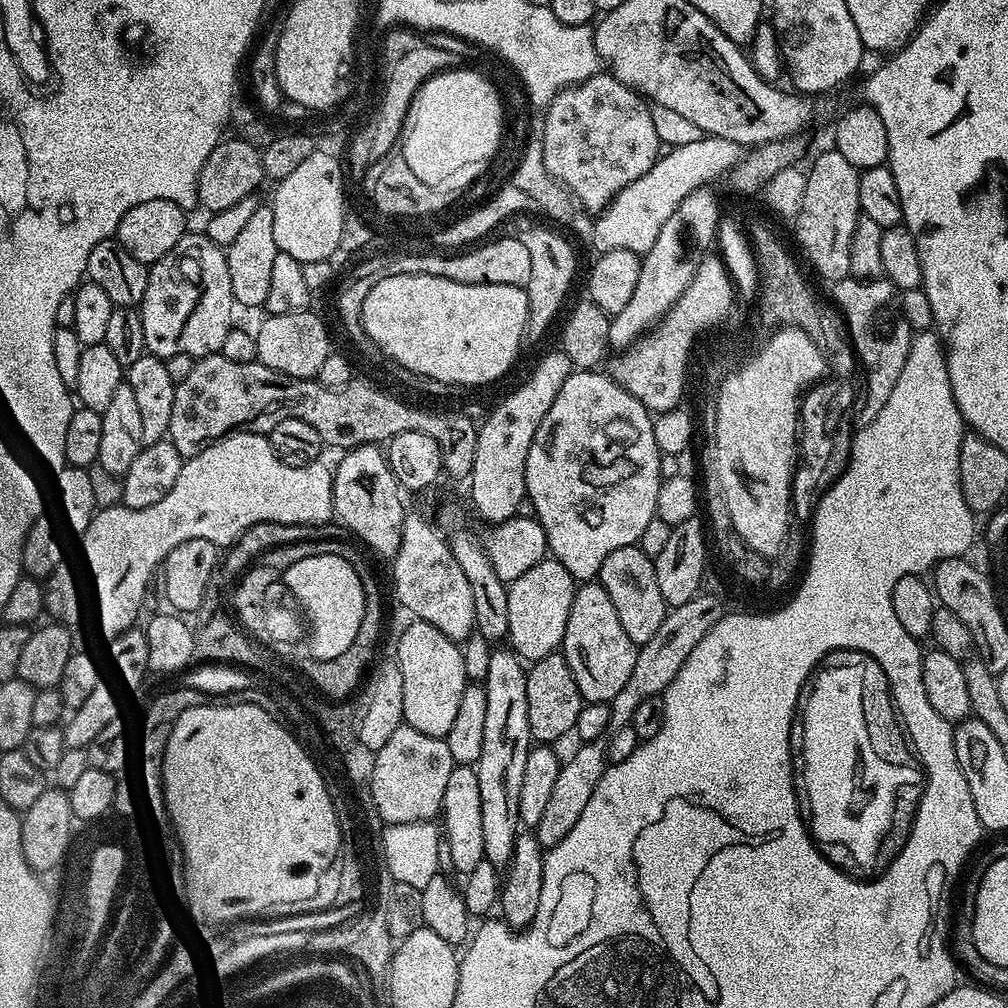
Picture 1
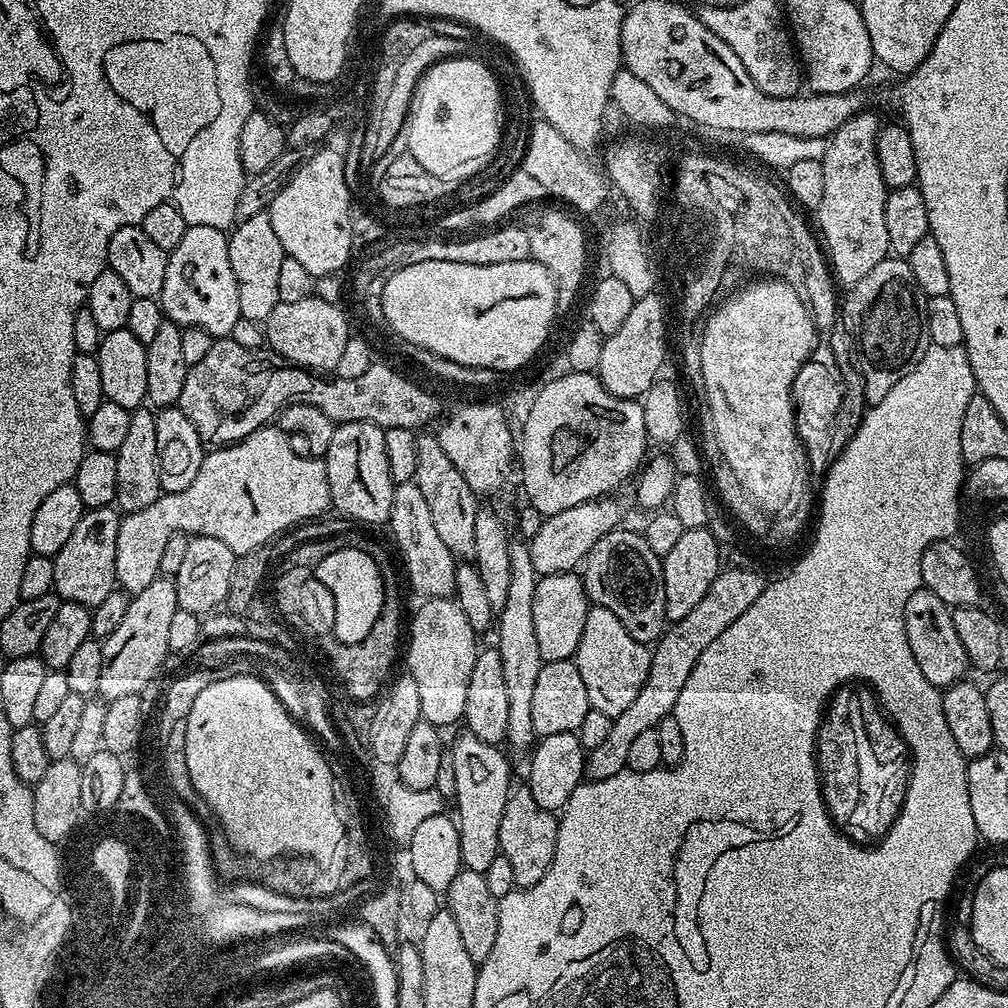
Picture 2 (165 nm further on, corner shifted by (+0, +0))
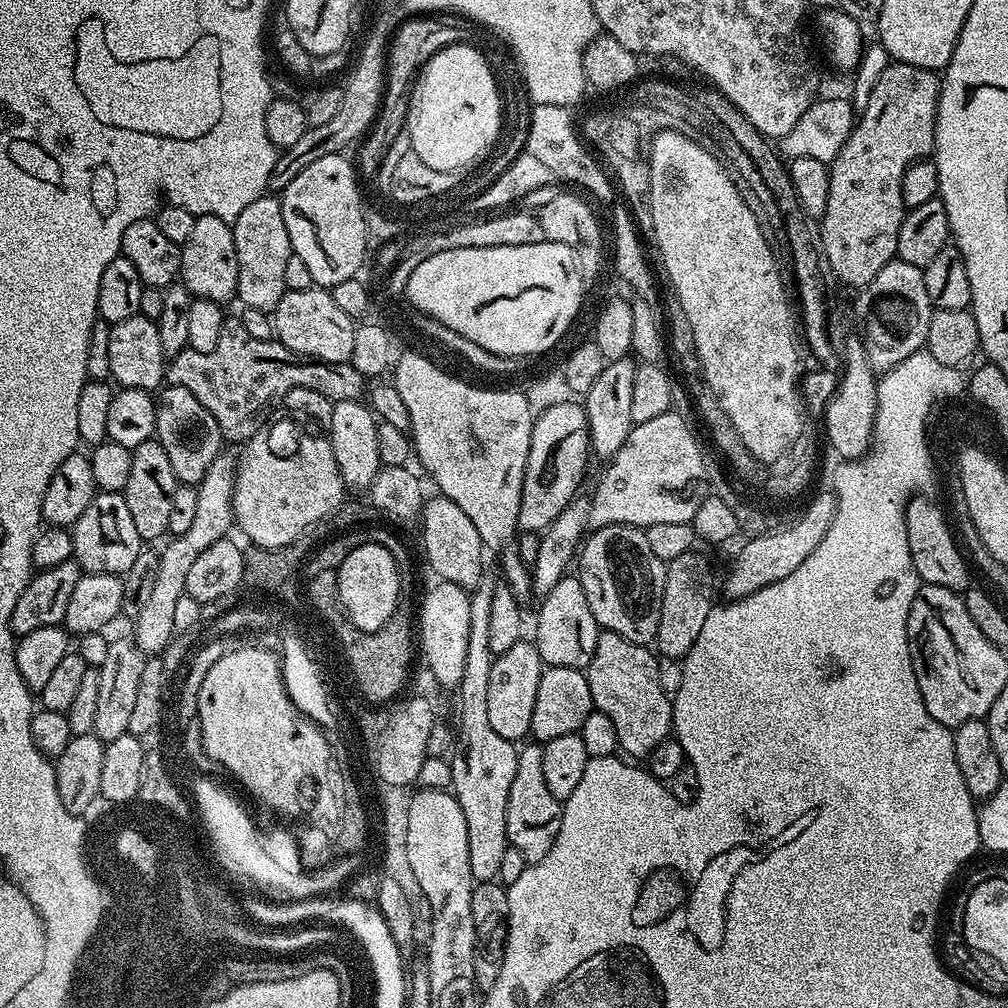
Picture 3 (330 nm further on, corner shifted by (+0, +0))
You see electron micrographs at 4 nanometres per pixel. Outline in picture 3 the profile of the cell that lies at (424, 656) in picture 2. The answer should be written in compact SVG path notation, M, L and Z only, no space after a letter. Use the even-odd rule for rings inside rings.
M436 582L418 604L418 648L424 651L427 671L436 677L439 687L455 689L466 666L466 642L470 638L470 596L465 589Z

